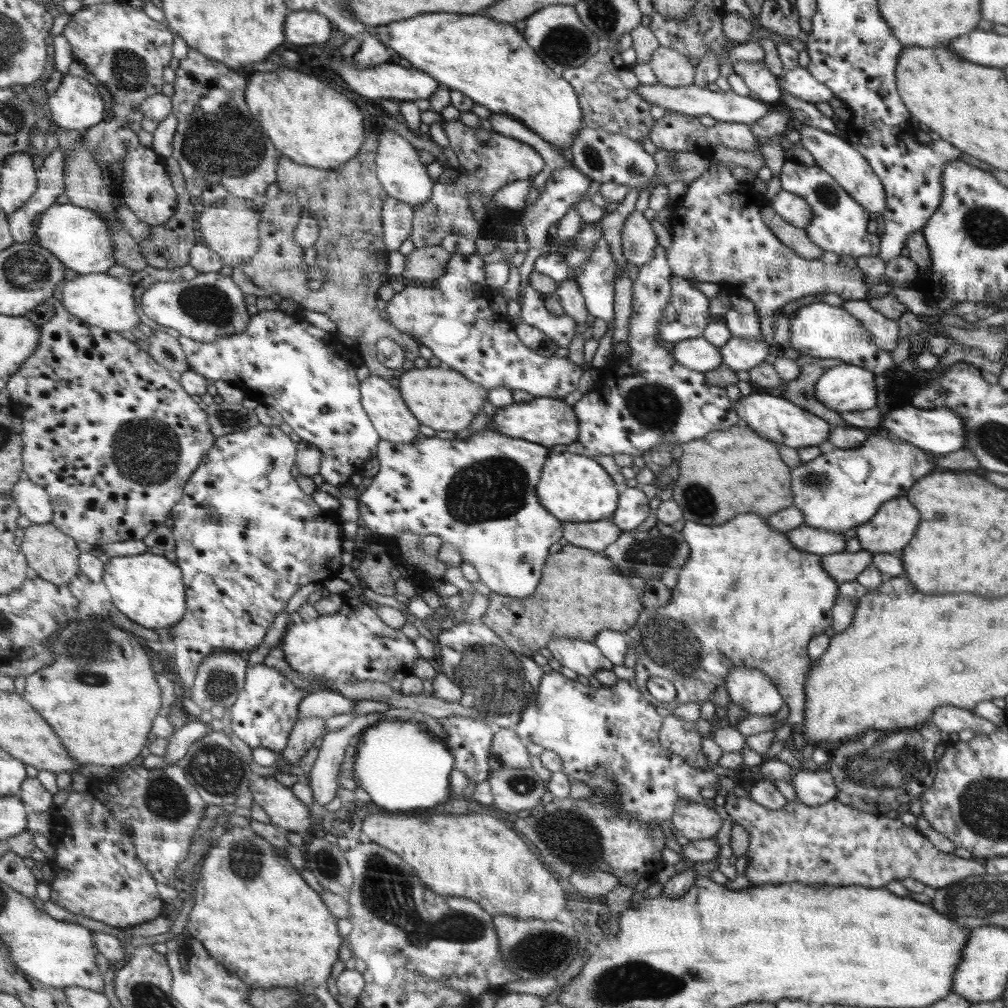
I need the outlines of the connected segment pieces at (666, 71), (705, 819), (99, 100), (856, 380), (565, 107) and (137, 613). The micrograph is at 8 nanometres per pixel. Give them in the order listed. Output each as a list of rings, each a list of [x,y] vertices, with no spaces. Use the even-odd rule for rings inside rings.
[[[659,46],[649,64],[659,82],[670,88],[692,85],[694,66],[677,49]]]
[[[678,800],[676,807],[672,824],[689,841],[715,838],[722,828],[722,818],[713,807],[685,800]]]
[[[66,75],[58,90],[50,96],[49,103],[54,122],[64,128],[87,130],[102,124],[107,118],[108,106],[98,90],[98,84],[92,84],[86,77]]]
[[[844,363],[826,370],[818,378],[813,396],[816,398],[819,407],[826,407],[834,412],[862,411],[874,408],[880,402],[880,394],[876,385],[876,378],[869,369],[860,368],[852,364]]]
[[[451,12],[422,13],[407,19],[376,25],[370,28],[370,35],[378,36],[382,44],[406,58],[416,69],[429,73],[450,90],[459,90],[481,104],[492,113],[512,116],[538,133],[543,140],[557,147],[559,153],[573,145],[581,134],[583,113],[581,103],[573,86],[560,73],[554,72],[539,57],[536,50],[522,38],[515,26],[492,19],[488,15]]]
[[[144,552],[136,556],[118,556],[106,565],[105,580],[114,602],[131,620],[158,631],[174,627],[185,620],[189,611],[189,597],[185,572],[181,565],[165,555]]]

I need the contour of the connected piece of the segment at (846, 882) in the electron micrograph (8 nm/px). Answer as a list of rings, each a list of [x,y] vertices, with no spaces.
[[[742,792],[723,794],[723,804],[734,824],[743,826],[750,833],[750,844],[745,852],[748,865],[745,869],[749,886],[762,884],[778,885],[788,883],[806,884],[806,886],[863,886],[870,888],[886,887],[892,880],[919,880],[927,887],[944,888],[952,883],[960,883],[972,874],[982,874],[984,866],[976,858],[958,858],[950,853],[938,850],[914,826],[907,826],[900,819],[891,819],[887,815],[875,815],[862,812],[842,804],[834,798],[824,804],[810,806],[798,800],[787,801],[781,809],[769,809],[745,798]]]

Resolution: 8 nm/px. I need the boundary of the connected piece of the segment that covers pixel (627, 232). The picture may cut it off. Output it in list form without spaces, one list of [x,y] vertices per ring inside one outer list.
[[[632,212],[621,232],[621,247],[624,258],[637,265],[649,263],[656,255],[658,240],[654,230],[642,212]]]

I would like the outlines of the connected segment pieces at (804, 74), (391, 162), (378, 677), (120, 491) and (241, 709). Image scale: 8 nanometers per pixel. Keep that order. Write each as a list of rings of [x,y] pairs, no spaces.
[[[796,67],[789,70],[778,81],[780,94],[790,93],[809,103],[826,102],[834,98],[833,90],[822,84],[808,68]]]
[[[382,126],[380,150],[377,152],[377,178],[381,182],[385,192],[398,200],[406,202],[413,208],[428,203],[432,196],[435,182],[428,175],[427,166],[422,164],[419,152],[402,136]]]
[[[345,593],[343,599],[346,603],[342,604],[341,610],[334,614],[318,615],[315,620],[302,622],[302,624],[289,624],[280,643],[288,666],[301,673],[306,682],[310,682],[310,687],[318,691],[321,691],[321,686],[318,686],[317,678],[322,677],[326,681],[330,679],[330,681],[347,684],[348,681],[360,680],[382,681],[383,683],[391,680],[402,682],[404,678],[412,676],[413,669],[420,660],[420,652],[416,649],[414,642],[407,638],[400,629],[386,625],[377,615],[377,610],[370,607],[362,597]]]
[[[52,296],[50,302],[53,302],[55,307],[55,315],[42,325],[41,346],[8,383],[8,390],[11,393],[9,410],[23,420],[25,471],[30,479],[45,486],[50,493],[56,509],[53,523],[78,542],[87,542],[97,547],[102,544],[144,541],[144,538],[150,536],[156,528],[168,522],[168,518],[172,516],[172,510],[186,496],[186,486],[190,478],[201,467],[202,460],[217,443],[217,436],[213,433],[213,425],[209,420],[208,408],[202,403],[198,404],[186,390],[182,381],[176,380],[172,376],[172,371],[154,359],[150,352],[139,349],[138,344],[124,338],[118,332],[90,324],[87,320],[72,314],[56,297]]]
[[[264,663],[248,667],[246,687],[237,704],[230,708],[235,734],[250,748],[269,748],[280,753],[289,744],[289,736],[300,718],[300,707],[304,702],[304,691],[298,690],[290,680],[286,680],[278,670],[268,668]]]

